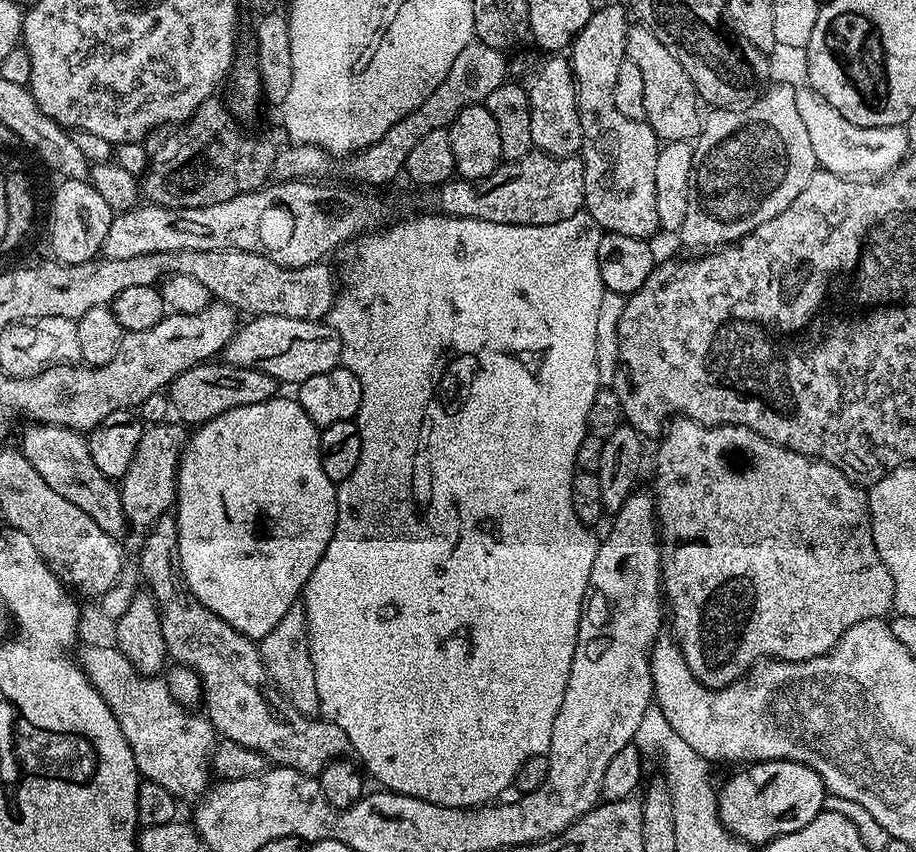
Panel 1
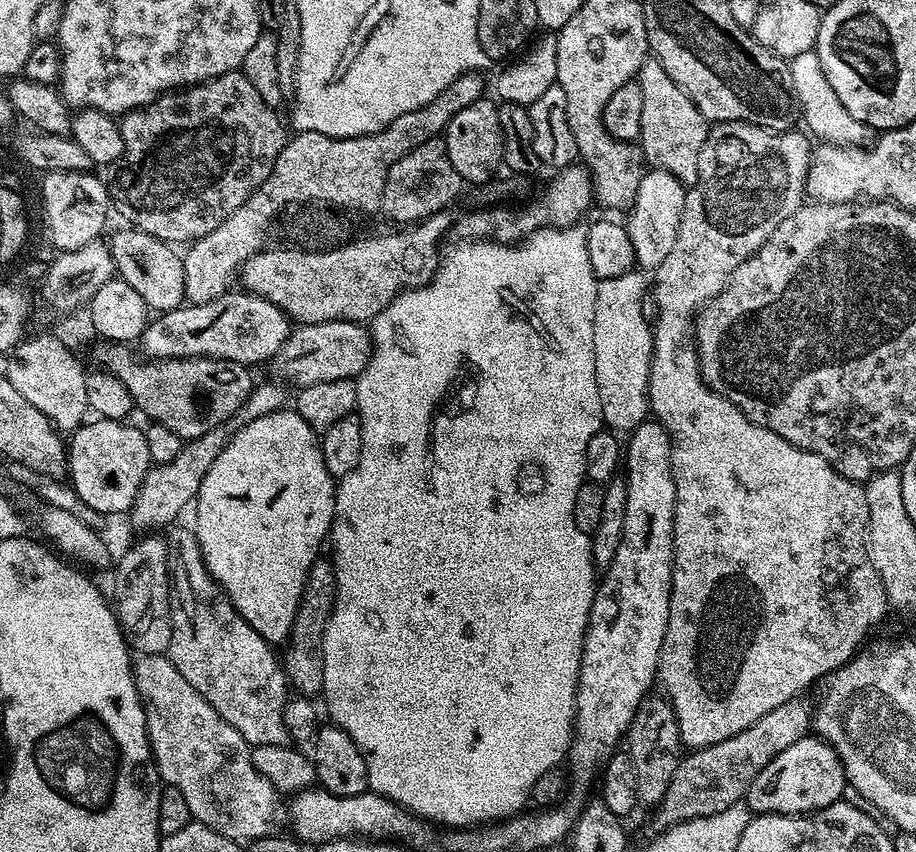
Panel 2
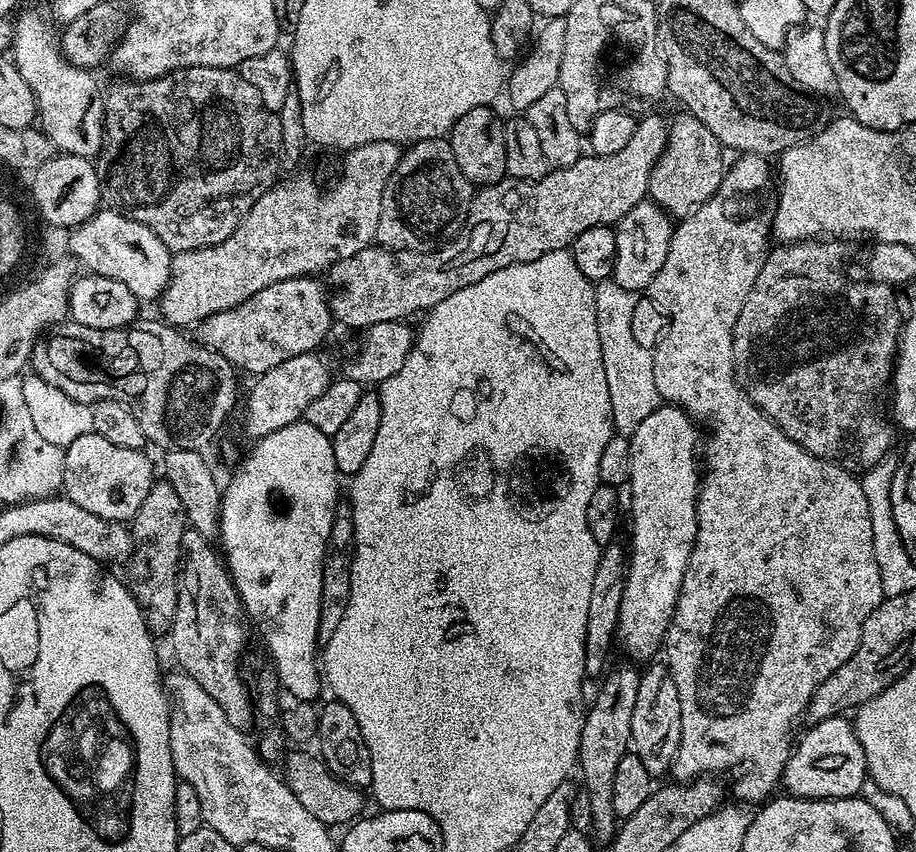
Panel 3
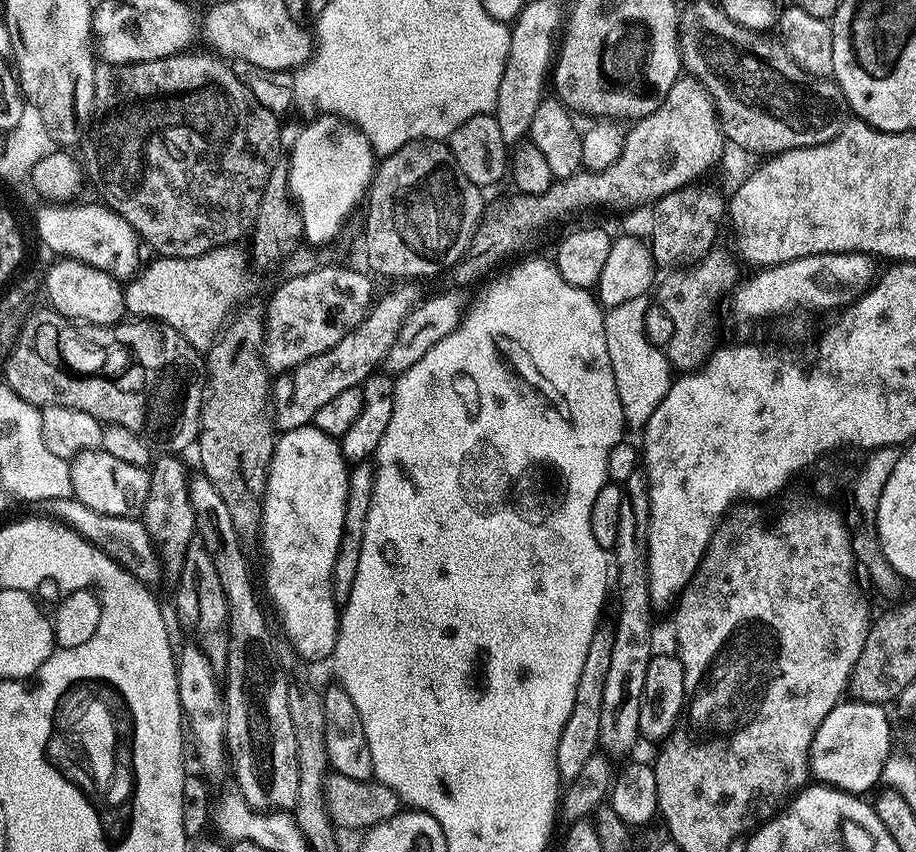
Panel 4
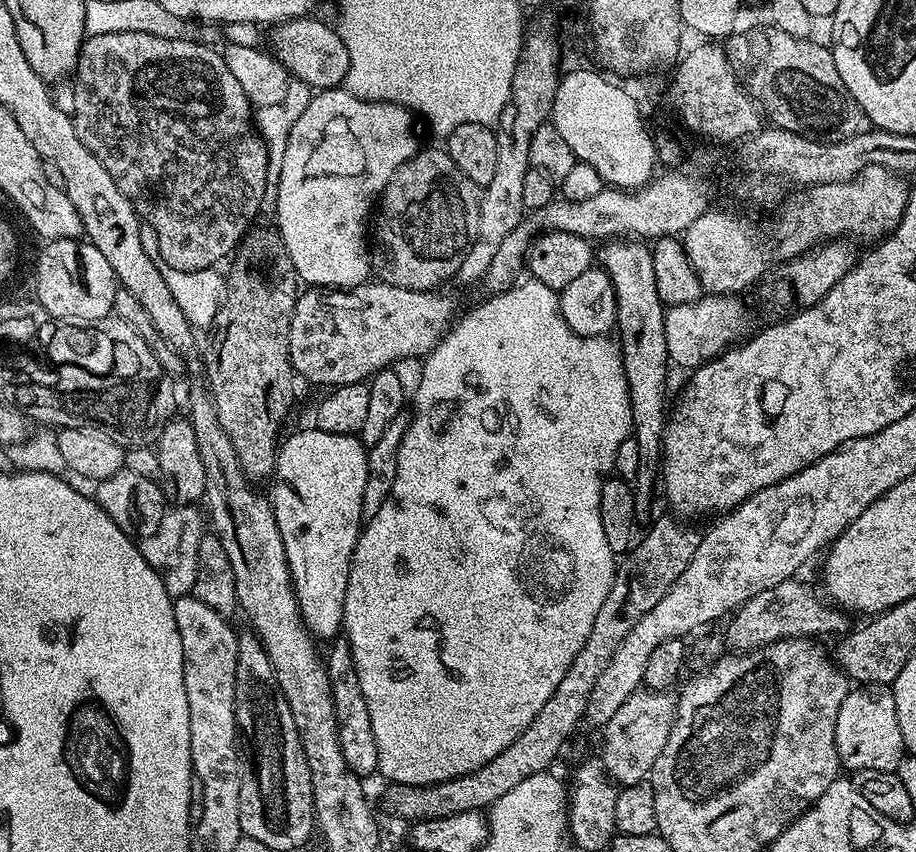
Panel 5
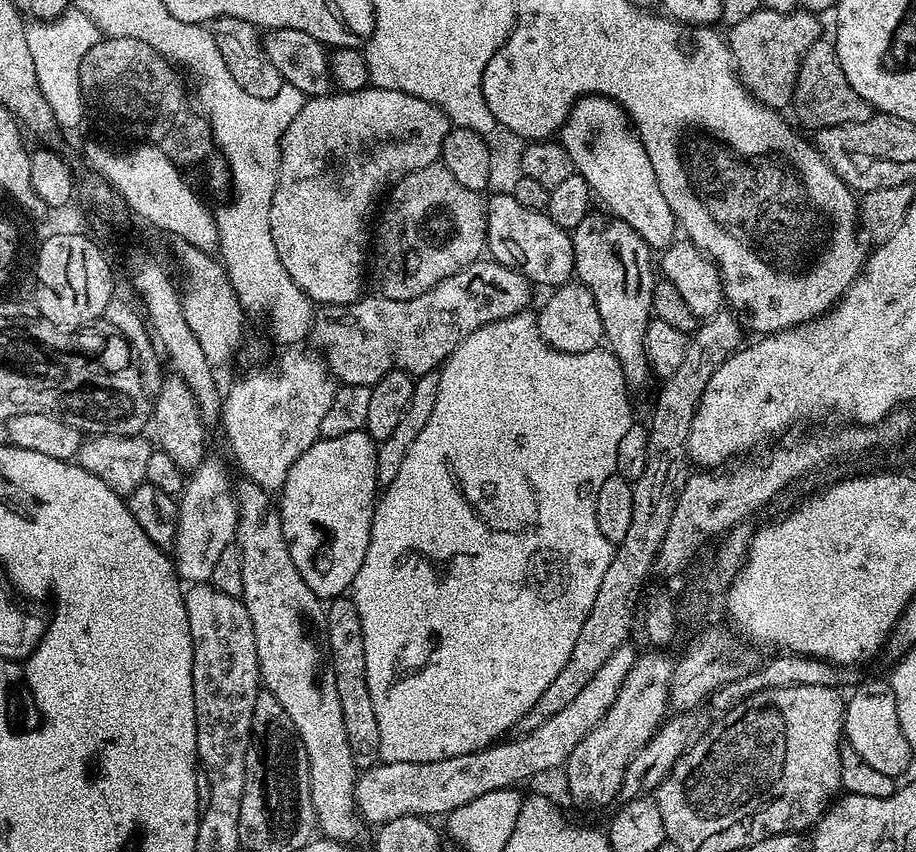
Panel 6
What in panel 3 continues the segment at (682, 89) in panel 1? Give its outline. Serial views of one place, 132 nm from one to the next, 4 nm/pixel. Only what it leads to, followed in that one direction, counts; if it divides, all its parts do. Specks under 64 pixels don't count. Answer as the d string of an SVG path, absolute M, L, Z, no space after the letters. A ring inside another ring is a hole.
M691 114L671 117L668 141L650 174L648 196L652 203L667 212L669 217L683 218L702 206L718 190L726 171L725 149Z

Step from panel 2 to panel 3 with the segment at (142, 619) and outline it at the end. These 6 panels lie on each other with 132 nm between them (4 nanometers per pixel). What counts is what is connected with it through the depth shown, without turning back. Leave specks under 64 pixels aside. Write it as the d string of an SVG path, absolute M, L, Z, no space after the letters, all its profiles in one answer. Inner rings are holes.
M163 478L157 479L142 506L138 506L138 514L132 516L130 527L132 555L126 564L128 591L140 607L144 625L152 631L153 637L160 638L163 632L164 635L171 633L180 593L180 547L186 521L182 501L178 499L178 494L174 494L174 486L170 486Z

